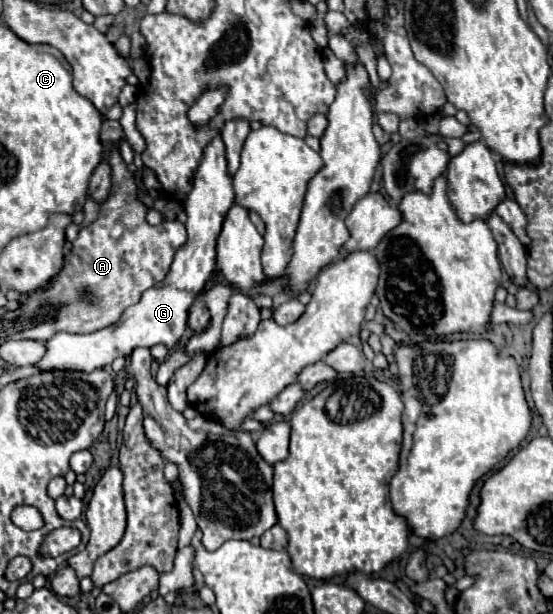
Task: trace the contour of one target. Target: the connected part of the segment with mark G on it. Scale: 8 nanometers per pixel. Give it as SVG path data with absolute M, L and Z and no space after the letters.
M213 138L203 152L203 160L195 172L193 190L185 200L187 212L187 242L175 252L173 264L167 276L143 292L141 300L129 306L121 320L113 326L89 332L89 334L69 334L61 332L49 340L47 354L35 364L39 372L49 370L77 370L77 372L93 372L95 368L109 366L119 356L129 356L135 348L151 348L155 344L165 344L167 348L175 348L179 338L187 328L187 310L193 304L195 296L203 290L205 282L215 270L215 244L223 226L223 218L233 206L233 186L227 174L225 162L225 144L221 138Z

